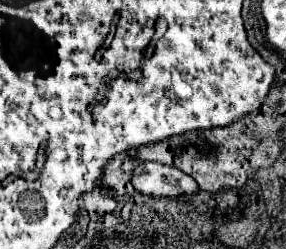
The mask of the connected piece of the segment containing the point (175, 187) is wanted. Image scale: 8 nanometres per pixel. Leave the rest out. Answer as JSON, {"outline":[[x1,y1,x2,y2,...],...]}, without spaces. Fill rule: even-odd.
{"outline":[[141,162,135,166,131,184,135,190,149,196,179,196,199,190,197,182,189,174,161,162]]}

